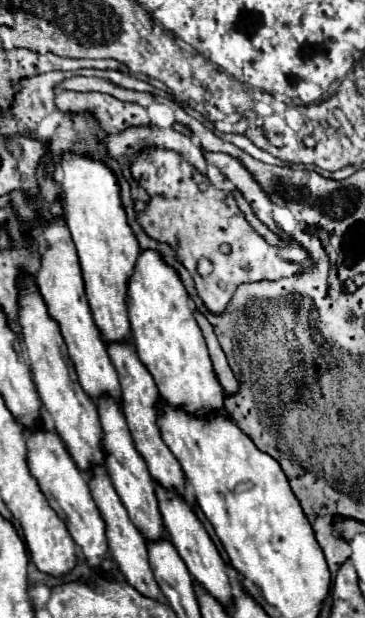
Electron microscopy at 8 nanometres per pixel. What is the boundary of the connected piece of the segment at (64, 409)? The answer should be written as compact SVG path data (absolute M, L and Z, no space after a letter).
M22 275L16 279L16 289L18 289L18 303L16 303L18 323L22 327L24 345L28 349L38 397L46 413L54 421L54 431L62 437L78 469L86 471L86 463L90 463L90 459L94 459L94 463L102 463L102 449L98 447L98 439L102 439L102 431L98 431L96 403L84 393L84 389L78 383L78 375L68 355L64 337L58 329L58 323L50 317L36 281L30 275Z

